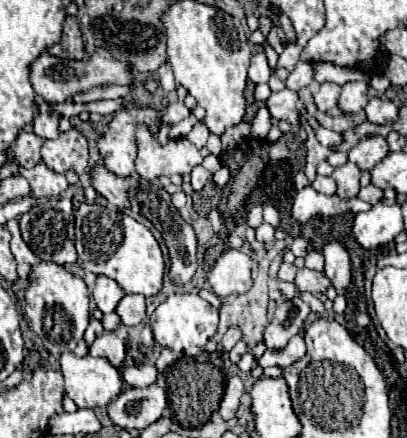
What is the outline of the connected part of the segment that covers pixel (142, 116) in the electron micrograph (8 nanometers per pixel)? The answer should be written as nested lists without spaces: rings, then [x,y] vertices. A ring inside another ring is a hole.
[[[129,103],[117,113],[113,113],[107,131],[97,141],[103,165],[119,177],[135,173],[135,157],[137,157],[135,129],[139,125],[147,125],[151,133],[157,135],[161,119],[151,105]]]

